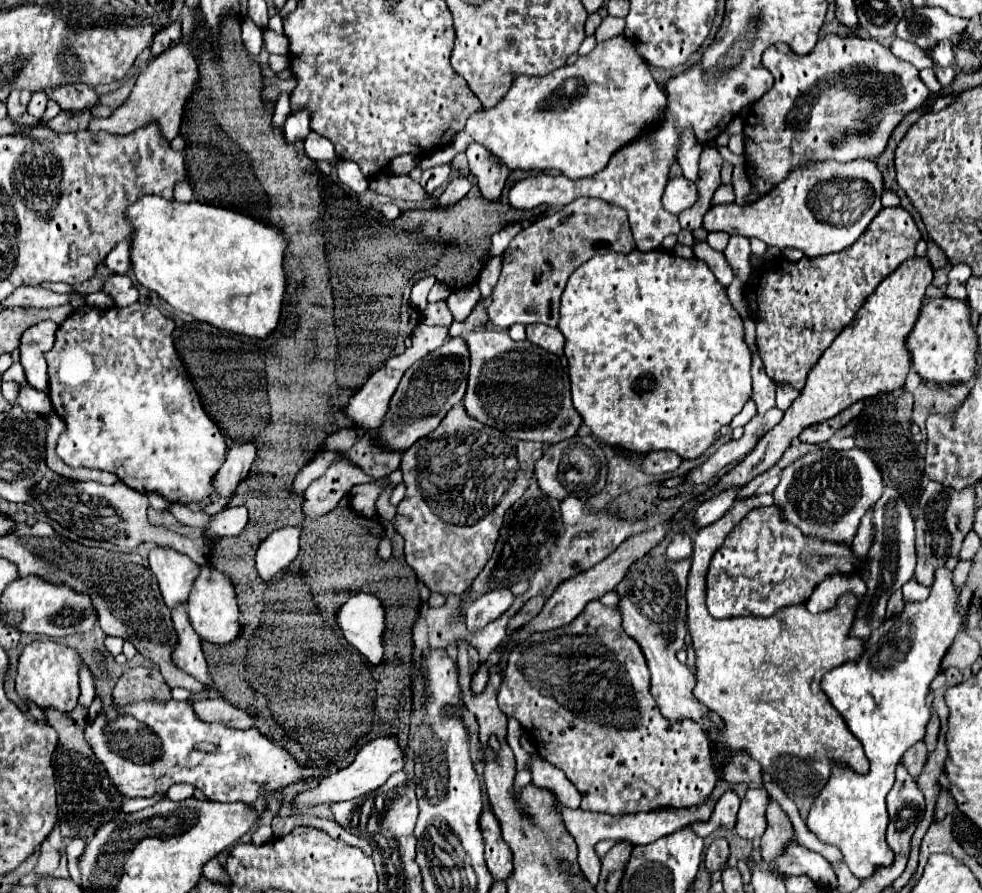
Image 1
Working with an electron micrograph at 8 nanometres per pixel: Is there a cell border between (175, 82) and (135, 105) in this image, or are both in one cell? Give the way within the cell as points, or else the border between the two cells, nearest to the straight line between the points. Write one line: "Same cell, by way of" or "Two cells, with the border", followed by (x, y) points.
Same cell, by way of (171, 91)

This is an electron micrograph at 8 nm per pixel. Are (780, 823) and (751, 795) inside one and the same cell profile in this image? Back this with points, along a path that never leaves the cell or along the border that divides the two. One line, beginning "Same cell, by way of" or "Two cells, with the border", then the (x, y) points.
Two cells, with the border (757, 841), (764, 835), (765, 832), (765, 811), (769, 802), (769, 797)

